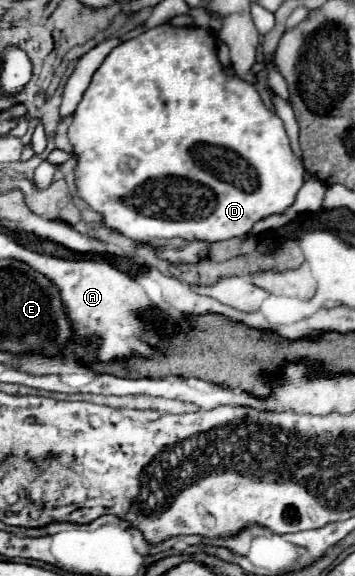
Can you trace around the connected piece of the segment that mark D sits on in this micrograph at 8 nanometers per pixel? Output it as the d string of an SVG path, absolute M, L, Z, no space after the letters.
M165 22L113 48L99 66L99 70L95 72L83 100L73 112L73 122L67 130L67 138L73 146L73 156L77 160L75 186L79 198L85 200L89 208L101 214L107 228L117 230L135 242L151 242L161 238L185 238L185 240L199 238L219 242L239 238L249 234L257 220L267 218L271 214L279 214L285 208L289 208L295 202L299 188L303 186L303 164L289 146L289 138L281 118L263 104L253 84L241 80L231 66L223 66L219 62L215 34L199 26L173 26L171 22Z

